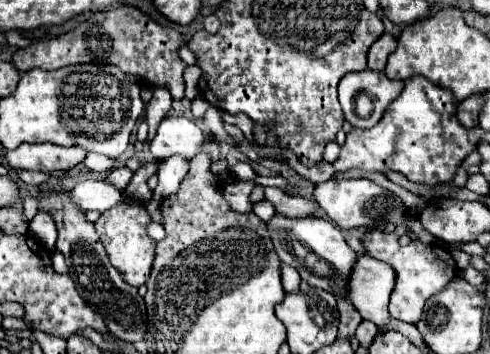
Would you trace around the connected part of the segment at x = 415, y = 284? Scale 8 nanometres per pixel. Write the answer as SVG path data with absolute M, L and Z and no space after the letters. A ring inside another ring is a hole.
M372 231L364 237L364 247L370 257L386 261L396 269L396 287L390 297L390 315L406 323L416 323L422 315L424 301L446 289L446 285L456 277L456 261L452 259L450 251L438 245L424 245L418 239L412 239L402 247L396 233Z

